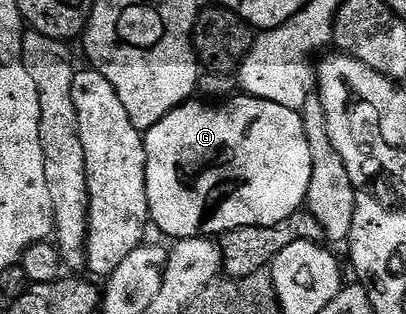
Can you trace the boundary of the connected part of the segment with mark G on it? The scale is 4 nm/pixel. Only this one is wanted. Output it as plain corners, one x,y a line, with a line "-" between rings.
250,96
235,97
228,97
218,104
188,100
173,112
164,116
152,130
146,131
147,209
150,221
157,224
160,235
167,237
168,234
171,240
222,236
228,230
236,230
242,226
276,226
281,224
281,220
285,220
285,216
293,216
293,212
304,209
307,193
309,192
309,180
313,180
313,156
309,156
309,140
305,136
302,113
293,108
281,108
281,104
273,104
269,100
261,100

